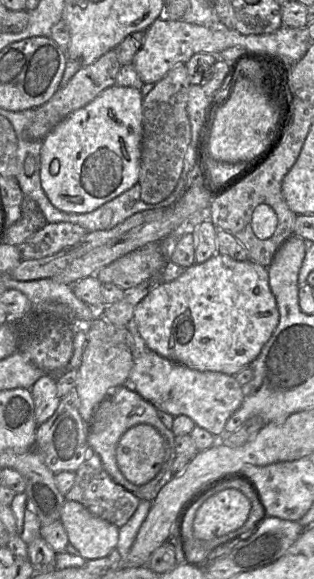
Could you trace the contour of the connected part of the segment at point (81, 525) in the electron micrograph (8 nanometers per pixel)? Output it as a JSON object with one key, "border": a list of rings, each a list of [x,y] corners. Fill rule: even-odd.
{"border":[[[66,500],[60,521],[69,542],[86,561],[107,557],[116,548],[119,528],[93,515],[79,502]]]}

